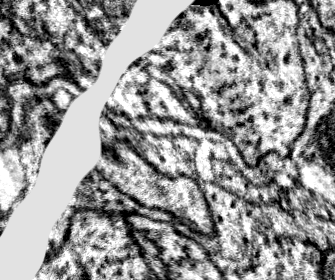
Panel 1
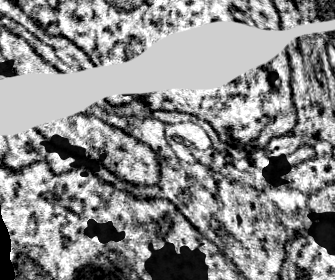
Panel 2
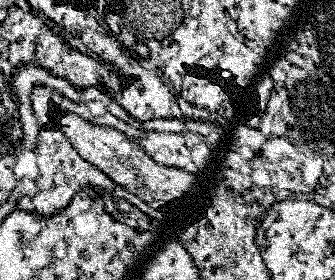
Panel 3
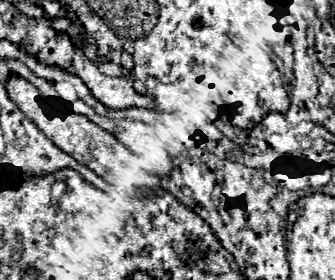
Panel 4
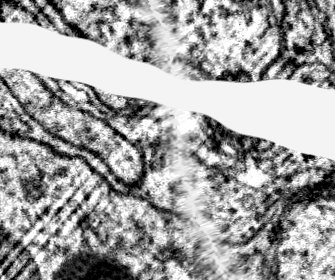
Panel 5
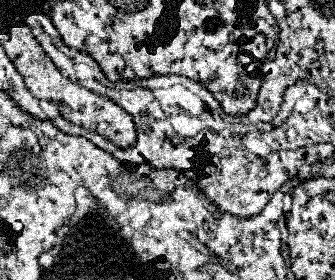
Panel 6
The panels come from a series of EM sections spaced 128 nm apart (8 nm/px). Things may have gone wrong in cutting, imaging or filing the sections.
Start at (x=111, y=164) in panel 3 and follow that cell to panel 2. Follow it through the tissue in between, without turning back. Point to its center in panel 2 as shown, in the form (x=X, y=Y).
(x=135, y=162)

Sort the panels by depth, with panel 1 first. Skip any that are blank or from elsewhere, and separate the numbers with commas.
1, 3, 4, 2, 5, 6

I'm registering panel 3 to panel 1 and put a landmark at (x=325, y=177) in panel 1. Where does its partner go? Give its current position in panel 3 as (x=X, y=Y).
(x=310, y=168)

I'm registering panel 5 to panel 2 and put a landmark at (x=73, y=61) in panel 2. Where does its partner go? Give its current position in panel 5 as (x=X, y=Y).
(x=78, y=98)

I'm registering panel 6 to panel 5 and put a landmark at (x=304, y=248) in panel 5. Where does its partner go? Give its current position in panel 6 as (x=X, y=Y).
(x=309, y=247)

